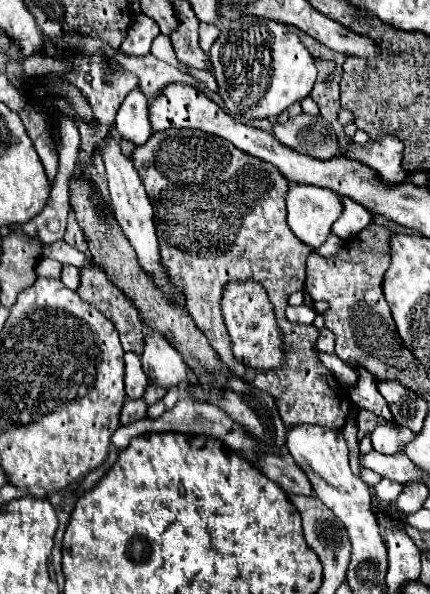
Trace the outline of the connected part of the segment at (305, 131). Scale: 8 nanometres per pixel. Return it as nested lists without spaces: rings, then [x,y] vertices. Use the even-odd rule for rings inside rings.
[[[297,115],[287,123],[275,123],[273,135],[285,147],[307,153],[319,159],[339,157],[339,139],[331,127],[331,123],[321,115]]]

